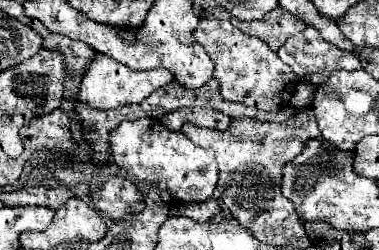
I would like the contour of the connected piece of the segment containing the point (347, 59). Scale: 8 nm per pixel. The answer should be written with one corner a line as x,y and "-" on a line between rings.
305,25
305,29
301,33
297,33
295,37
291,37
289,41
285,41
277,53
279,53
281,61
287,63
293,69
293,73
297,75
299,81
309,81
313,85
325,83
331,77
333,71
361,69
361,59
359,59
359,55
355,51
343,51
337,45
325,41
321,37
321,33
313,25

